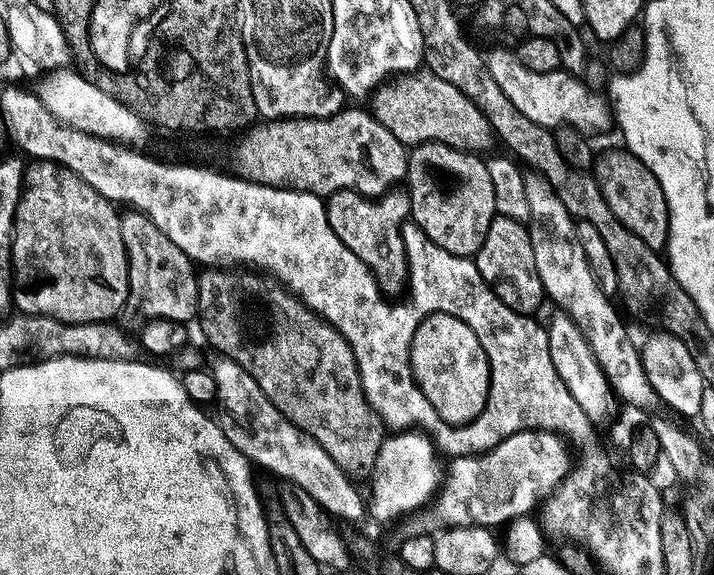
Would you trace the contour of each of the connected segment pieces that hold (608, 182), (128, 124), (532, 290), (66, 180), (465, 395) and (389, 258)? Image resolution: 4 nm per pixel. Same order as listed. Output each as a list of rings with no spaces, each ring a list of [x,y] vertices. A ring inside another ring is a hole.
[[[627,150],[608,152],[597,159],[594,164],[594,175],[598,186],[602,190],[602,198],[606,198],[606,206],[630,234],[638,234],[650,250],[663,253],[668,247],[668,231],[670,218],[668,217],[668,203],[666,194],[662,194],[662,186],[658,178],[644,165],[643,159]]]
[[[68,70],[63,74],[53,76],[56,77],[49,84],[38,88],[38,95],[40,101],[64,124],[82,130],[91,136],[119,142],[125,146],[140,146],[140,143],[147,138],[150,128],[146,121],[137,112],[131,112],[122,102],[106,94],[106,90],[93,84],[85,75],[75,76],[72,70]]]
[[[497,214],[486,230],[486,238],[474,257],[478,274],[494,290],[494,294],[510,310],[523,316],[532,316],[546,303],[542,278],[538,278],[538,265],[534,263],[531,231],[521,221]]]
[[[37,160],[29,163],[24,175],[24,191],[20,193],[20,201],[16,207],[16,220],[12,223],[12,302],[17,313],[26,316],[49,316],[67,324],[102,324],[112,322],[124,308],[124,303],[129,303],[128,290],[128,255],[126,246],[122,242],[122,226],[120,225],[121,213],[113,201],[108,200],[94,186],[82,182],[78,174],[69,168],[63,168],[49,160]]]
[[[435,312],[424,317],[412,339],[412,376],[445,424],[468,424],[484,409],[488,397],[486,350],[482,350],[478,334],[454,314]]]
[[[343,188],[327,197],[326,207],[330,230],[334,230],[346,247],[362,258],[381,289],[389,293],[398,291],[408,276],[404,226],[412,211],[412,204],[408,201],[407,191],[394,190],[379,198],[369,198],[353,189]]]

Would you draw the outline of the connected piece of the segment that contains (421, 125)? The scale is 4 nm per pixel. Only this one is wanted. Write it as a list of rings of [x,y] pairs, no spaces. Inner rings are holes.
[[[427,70],[399,80],[396,84],[387,83],[380,90],[384,92],[375,93],[374,107],[377,122],[386,126],[386,130],[390,130],[398,142],[406,146],[445,144],[473,154],[484,154],[492,140],[494,142],[494,133],[482,110],[478,110],[478,106],[474,106],[474,102],[470,102],[470,98],[466,98],[458,86],[450,86],[450,82]]]

